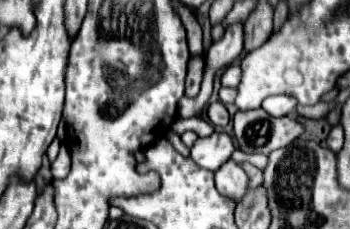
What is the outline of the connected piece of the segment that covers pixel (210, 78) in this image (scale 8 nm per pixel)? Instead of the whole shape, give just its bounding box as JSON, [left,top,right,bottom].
[188,24,244,116]

